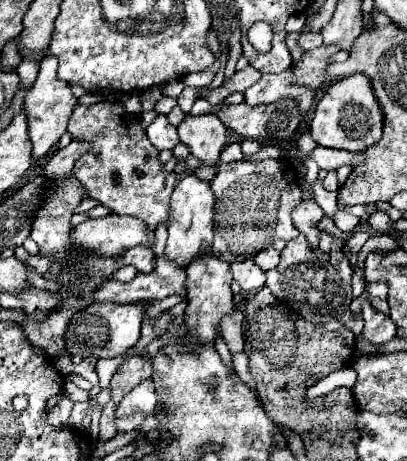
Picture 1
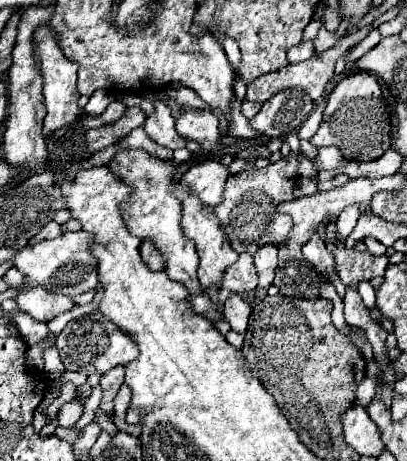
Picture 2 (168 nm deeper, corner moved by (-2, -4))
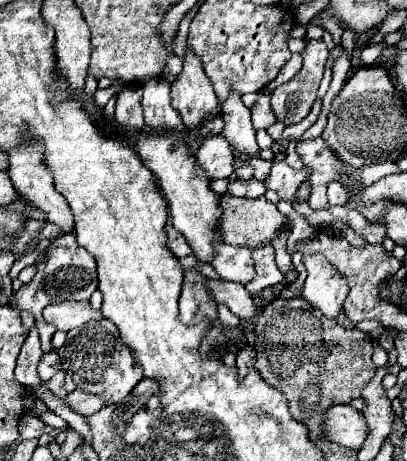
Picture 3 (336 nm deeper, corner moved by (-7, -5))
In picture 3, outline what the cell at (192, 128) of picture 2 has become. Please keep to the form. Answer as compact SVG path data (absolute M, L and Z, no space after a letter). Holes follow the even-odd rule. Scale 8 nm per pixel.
M187 52L183 70L171 86L171 102L187 128L199 128L207 118L219 116L219 102L211 82L193 52Z

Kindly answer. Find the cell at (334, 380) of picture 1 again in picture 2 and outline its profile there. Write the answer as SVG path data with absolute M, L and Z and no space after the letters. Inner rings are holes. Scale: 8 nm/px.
M365 377L359 384L356 391L356 401L358 405L366 407L373 399L377 382L373 378Z

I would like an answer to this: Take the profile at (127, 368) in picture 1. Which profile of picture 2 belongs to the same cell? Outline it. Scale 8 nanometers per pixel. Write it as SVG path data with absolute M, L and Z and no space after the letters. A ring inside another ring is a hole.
M124 367L118 369L110 369L110 373L104 373L100 377L100 389L102 389L102 399L100 399L100 409L106 411L108 415L112 415L112 407L114 407L114 397L120 389L120 385L124 383Z

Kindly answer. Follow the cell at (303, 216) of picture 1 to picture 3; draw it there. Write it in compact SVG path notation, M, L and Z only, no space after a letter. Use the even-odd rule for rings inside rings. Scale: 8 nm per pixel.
M305 254L303 264L307 268L303 298L317 306L325 316L337 318L349 292L347 280L321 254Z

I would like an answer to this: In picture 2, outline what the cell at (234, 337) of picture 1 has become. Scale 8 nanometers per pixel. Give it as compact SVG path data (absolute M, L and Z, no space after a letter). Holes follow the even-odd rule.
M234 293L234 295L230 295L230 297L226 299L224 317L226 317L226 321L230 323L230 327L232 327L234 331L246 331L250 313L252 313L250 305L248 305L238 293Z

